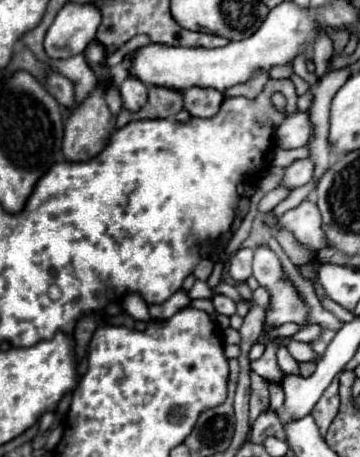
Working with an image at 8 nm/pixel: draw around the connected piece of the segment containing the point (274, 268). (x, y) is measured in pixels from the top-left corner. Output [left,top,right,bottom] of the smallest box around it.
[254,246,308,326]

